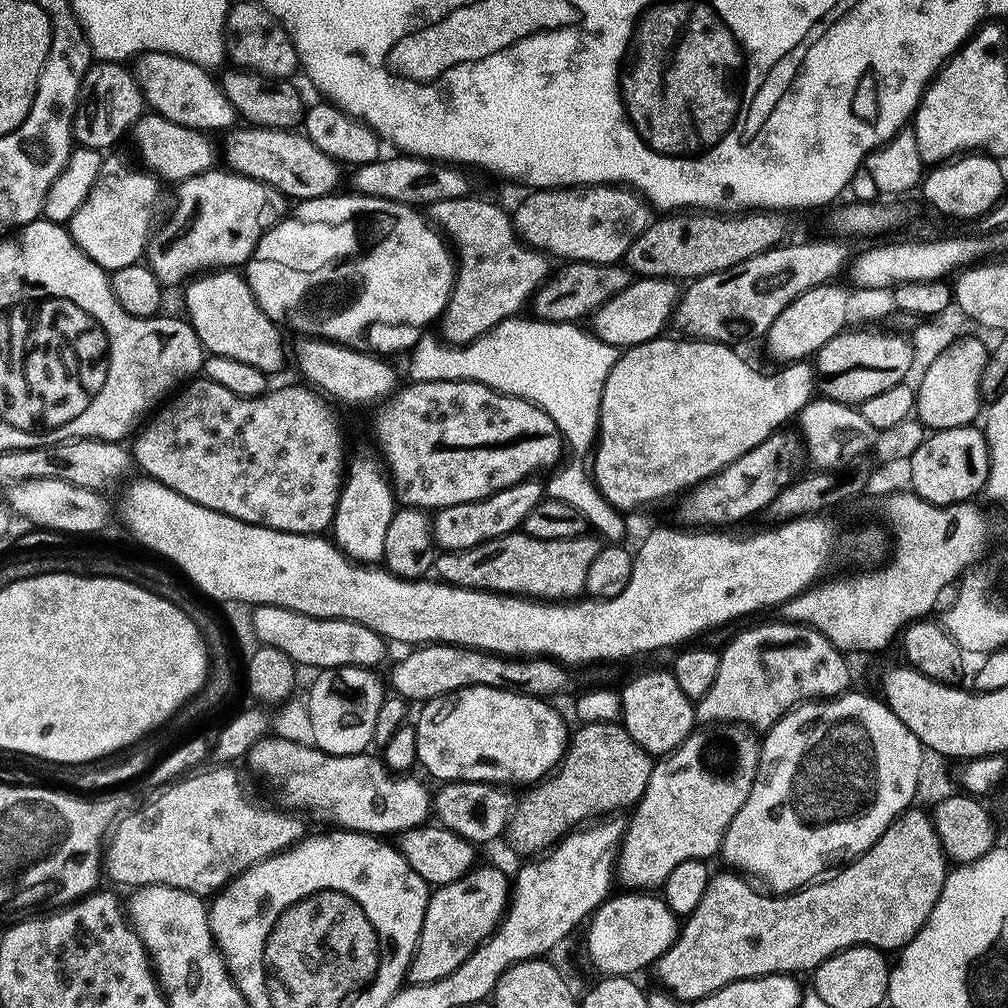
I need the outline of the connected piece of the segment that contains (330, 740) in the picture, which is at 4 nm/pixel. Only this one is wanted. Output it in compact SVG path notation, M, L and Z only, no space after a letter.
M329 668L321 677L310 685L307 693L311 721L314 722L315 747L327 756L362 756L373 747L376 738L378 716L386 699L386 684L376 677L377 673L370 668Z

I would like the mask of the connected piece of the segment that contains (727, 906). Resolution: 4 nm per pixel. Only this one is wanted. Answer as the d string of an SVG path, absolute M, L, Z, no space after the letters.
M909 810L905 812L904 815L896 820L895 824L890 826L890 830L886 830L886 834L882 834L880 841L866 855L839 869L831 878L825 879L823 882L817 882L811 888L803 888L801 892L767 894L768 896L763 896L758 889L751 888L747 884L749 881L743 875L737 874L732 870L724 870L721 876L719 874L713 875L712 885L706 890L706 898L702 898L702 906L698 906L698 910L693 916L687 917L679 940L676 941L674 947L665 956L656 961L654 973L656 972L657 978L665 984L661 985L671 995L675 996L677 1000L681 1002L687 1002L687 1000L695 1002L697 1000L704 1000L707 996L713 996L715 992L722 990L726 986L730 986L734 982L760 980L764 976L791 976L793 974L801 974L800 972L815 973L816 969L824 965L826 961L837 956L839 952L846 951L848 948L879 948L888 954L892 954L892 951L895 953L897 950L907 948L910 941L926 926L926 922L930 918L934 906L938 906L938 902L942 898L942 890L944 889L945 882L948 880L949 871L950 861L944 854L944 847L940 841L940 835L936 833L933 817L924 810Z

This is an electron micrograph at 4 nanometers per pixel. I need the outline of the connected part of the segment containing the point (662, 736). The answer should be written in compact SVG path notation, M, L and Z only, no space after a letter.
M671 671L644 672L634 677L619 697L624 729L653 758L672 755L697 731L696 704L682 694L682 686L678 686Z

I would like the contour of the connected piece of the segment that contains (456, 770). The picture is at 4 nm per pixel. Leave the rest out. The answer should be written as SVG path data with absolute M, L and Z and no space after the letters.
M463 688L460 692L451 692L440 696L437 700L427 701L420 712L420 721L415 721L414 727L417 734L417 758L419 767L425 768L434 779L439 782L459 782L461 784L495 784L497 786L513 786L512 784L524 784L523 786L535 786L542 780L548 779L553 772L559 769L568 755L570 743L570 728L568 724L548 705L549 701L537 698L531 694L525 694L520 690L505 690L504 688Z

